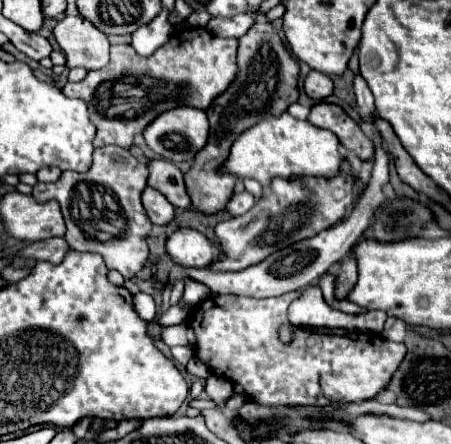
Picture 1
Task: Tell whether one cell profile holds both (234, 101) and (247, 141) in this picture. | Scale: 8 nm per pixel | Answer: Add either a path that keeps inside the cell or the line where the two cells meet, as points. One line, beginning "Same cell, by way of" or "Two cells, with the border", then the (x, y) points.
Two cells, with the border (240, 181), (239, 176), (222, 170), (224, 162), (229, 158), (229, 153), (235, 139), (242, 132), (255, 126), (265, 117), (279, 116), (287, 112)

